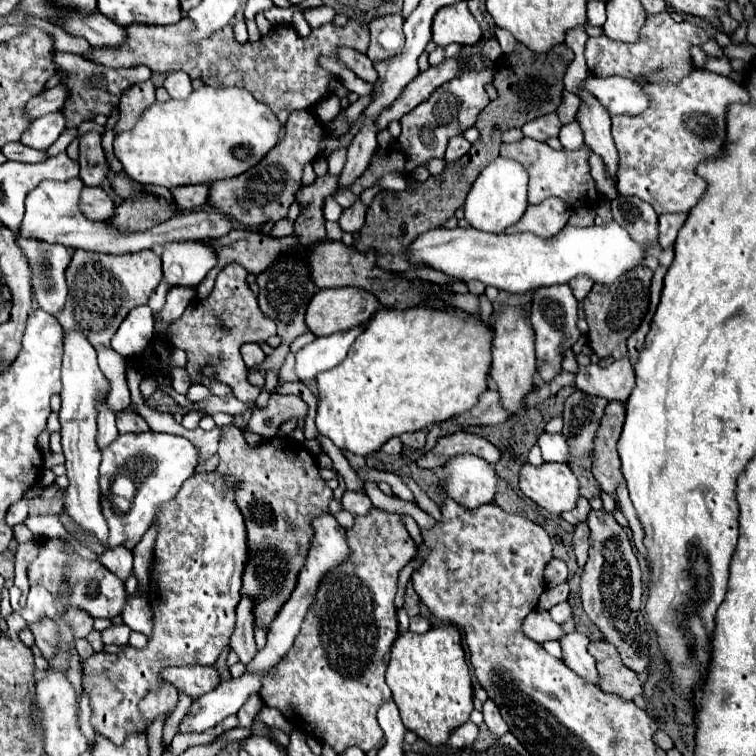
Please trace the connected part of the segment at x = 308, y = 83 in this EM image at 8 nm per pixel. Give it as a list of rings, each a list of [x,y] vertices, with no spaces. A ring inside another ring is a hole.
[[[183,17],[179,23],[165,27],[129,25],[125,29],[129,37],[127,43],[121,45],[121,49],[93,49],[87,59],[107,67],[147,65],[151,71],[161,73],[181,69],[191,79],[201,79],[203,83],[213,87],[247,89],[257,101],[265,103],[271,109],[281,125],[287,123],[291,113],[311,109],[331,93],[329,83],[337,77],[319,65],[321,57],[339,59],[341,47],[351,47],[359,53],[367,53],[369,49],[369,27],[353,19],[349,19],[343,27],[325,23],[311,29],[311,35],[307,37],[301,37],[291,23],[277,23],[259,41],[247,41],[243,45],[235,41],[231,25],[225,25],[199,43],[191,43],[189,33],[193,33],[195,25],[189,17]]]

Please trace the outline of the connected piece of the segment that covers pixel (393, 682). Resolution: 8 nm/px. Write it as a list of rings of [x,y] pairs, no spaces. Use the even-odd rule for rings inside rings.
[[[455,625],[433,627],[427,633],[405,631],[397,637],[387,667],[387,685],[393,691],[403,723],[431,745],[443,745],[447,735],[469,721],[473,711],[473,687],[461,635]]]

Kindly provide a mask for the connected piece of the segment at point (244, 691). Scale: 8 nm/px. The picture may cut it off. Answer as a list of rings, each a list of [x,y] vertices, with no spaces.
[[[247,671],[237,679],[221,681],[217,689],[201,695],[189,707],[187,717],[179,725],[179,733],[201,733],[225,717],[235,715],[251,695],[261,693],[261,681],[269,675],[267,671]]]

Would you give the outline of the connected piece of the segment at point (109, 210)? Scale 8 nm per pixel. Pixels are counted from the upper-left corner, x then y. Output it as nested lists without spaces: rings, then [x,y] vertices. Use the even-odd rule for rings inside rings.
[[[85,187],[81,193],[81,209],[85,209],[85,217],[111,219],[115,213],[115,203],[101,187]]]

